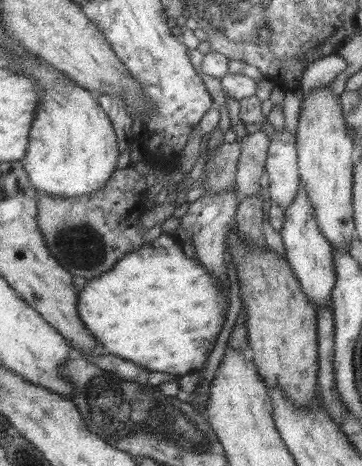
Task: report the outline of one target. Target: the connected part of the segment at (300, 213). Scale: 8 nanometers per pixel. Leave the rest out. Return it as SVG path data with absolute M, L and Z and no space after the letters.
M301 182L293 202L284 210L284 223L280 230L286 250L286 259L290 262L295 276L299 279L301 290L309 297L317 309L332 304L330 295L335 286L333 245L322 235L311 199Z

